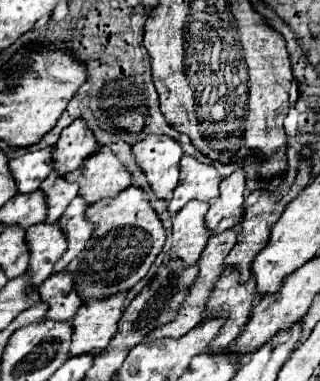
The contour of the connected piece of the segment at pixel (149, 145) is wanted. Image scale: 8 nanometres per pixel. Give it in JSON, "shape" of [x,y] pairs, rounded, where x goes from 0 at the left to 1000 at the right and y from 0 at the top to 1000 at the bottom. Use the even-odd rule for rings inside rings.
{"shape":[[[459,354],[447,370],[416,381],[428,433],[453,449],[497,522],[528,522],[534,501],[559,475],[559,423],[572,391],[559,370],[522,354]]]}

